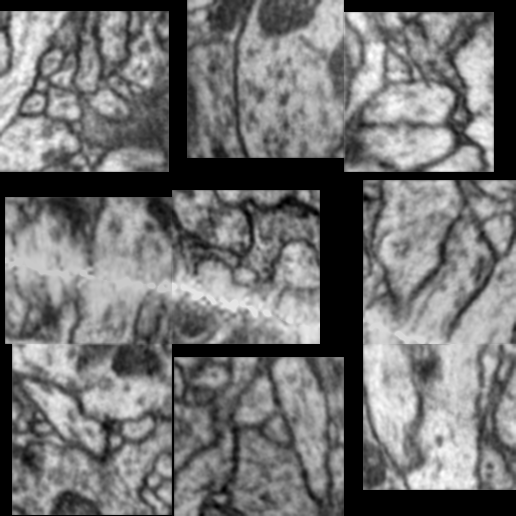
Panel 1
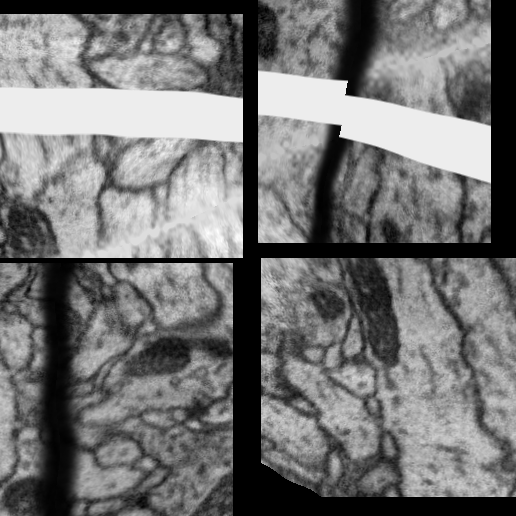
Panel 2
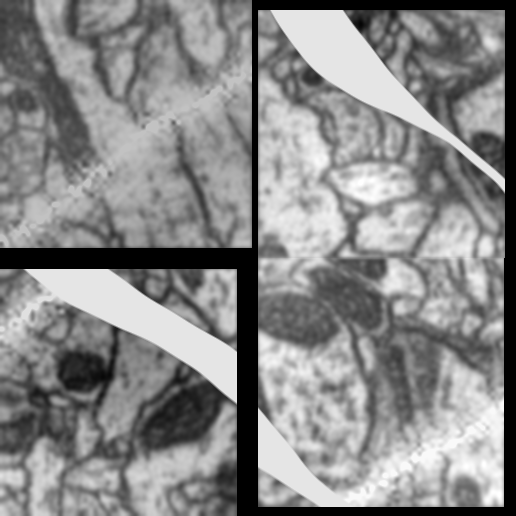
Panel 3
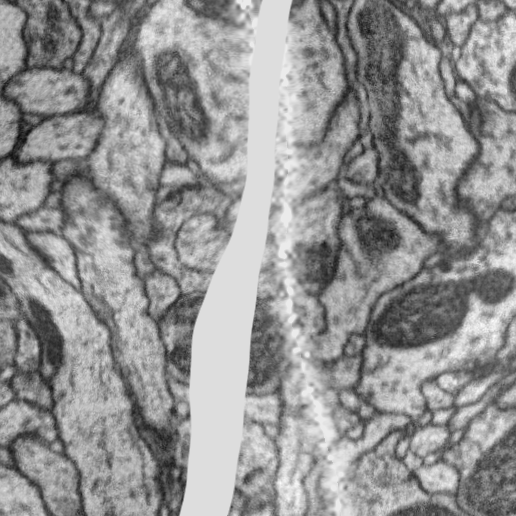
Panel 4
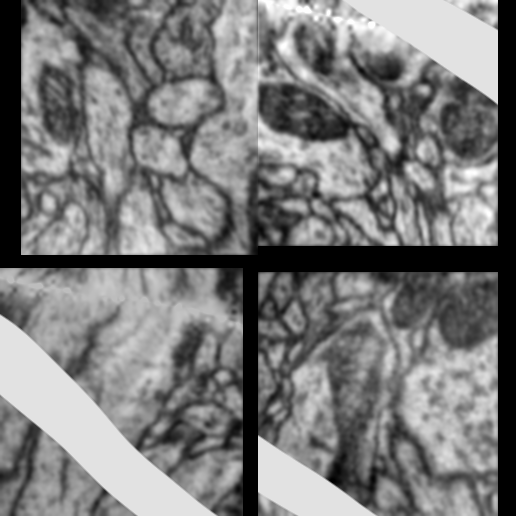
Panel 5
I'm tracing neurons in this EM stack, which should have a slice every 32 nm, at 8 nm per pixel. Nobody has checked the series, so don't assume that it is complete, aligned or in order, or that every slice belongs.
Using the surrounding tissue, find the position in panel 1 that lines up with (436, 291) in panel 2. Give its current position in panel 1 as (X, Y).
(482, 288)

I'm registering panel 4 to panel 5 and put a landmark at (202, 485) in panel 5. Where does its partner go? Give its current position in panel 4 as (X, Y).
(6, 503)

